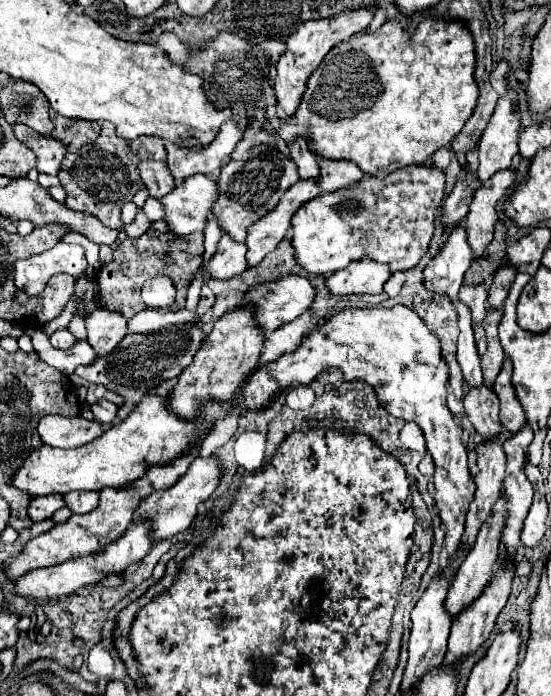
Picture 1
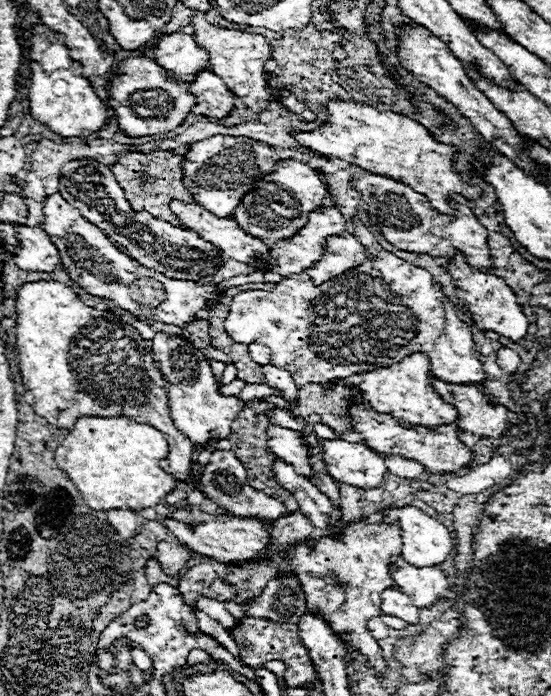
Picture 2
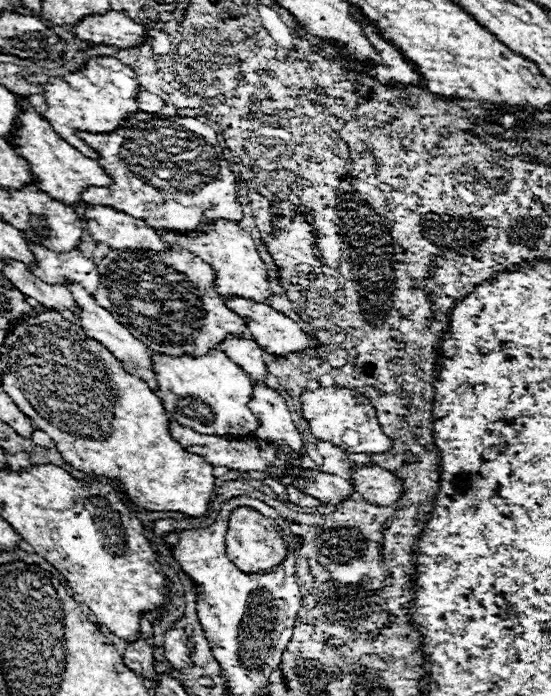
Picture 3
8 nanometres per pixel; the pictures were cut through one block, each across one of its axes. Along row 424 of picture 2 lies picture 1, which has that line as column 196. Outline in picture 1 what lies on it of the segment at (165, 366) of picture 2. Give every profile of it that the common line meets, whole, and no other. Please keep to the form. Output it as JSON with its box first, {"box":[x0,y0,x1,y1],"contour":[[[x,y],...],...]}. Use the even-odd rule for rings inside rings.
{"box":[160,176,218,236],"contour":[[[192,176],[160,198],[160,204],[164,206],[162,220],[168,230],[178,236],[202,232],[216,196],[218,188],[214,180],[206,176]]]}

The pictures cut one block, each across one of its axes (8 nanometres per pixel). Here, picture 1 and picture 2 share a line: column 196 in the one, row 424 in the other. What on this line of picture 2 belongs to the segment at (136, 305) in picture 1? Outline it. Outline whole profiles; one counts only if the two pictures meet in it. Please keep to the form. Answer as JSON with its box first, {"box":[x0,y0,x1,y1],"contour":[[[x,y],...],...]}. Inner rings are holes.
{"box":[228,400,298,512],"contour":[[[250,400],[250,402],[246,402],[246,408],[240,412],[240,416],[238,416],[238,418],[234,420],[234,424],[232,424],[232,434],[230,434],[228,440],[232,442],[232,446],[234,446],[232,450],[236,452],[236,456],[240,456],[240,462],[244,464],[244,468],[246,468],[246,472],[248,472],[248,484],[250,484],[254,490],[260,490],[260,492],[268,494],[270,498],[280,500],[290,512],[294,512],[294,510],[298,510],[296,500],[294,500],[284,488],[280,488],[280,484],[276,482],[274,472],[272,472],[272,462],[276,460],[276,456],[270,454],[270,450],[268,450],[268,446],[266,446],[266,436],[264,436],[264,428],[268,428],[270,422],[268,422],[266,418],[262,418],[268,408],[272,408],[272,406],[266,404],[266,402],[260,402],[260,400]]]}

